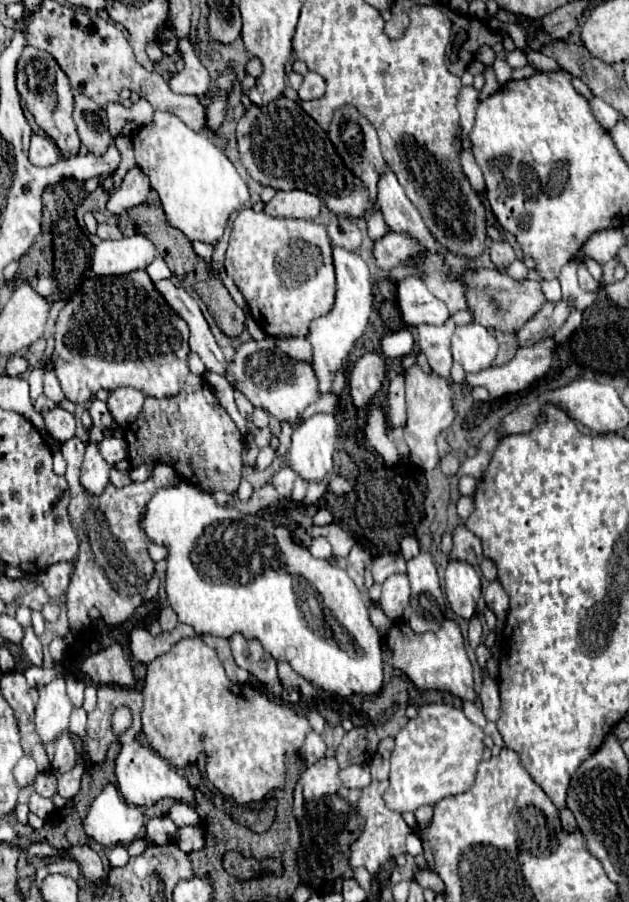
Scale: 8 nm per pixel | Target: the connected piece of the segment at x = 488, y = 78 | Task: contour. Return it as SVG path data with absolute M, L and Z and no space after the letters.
M489 66L487 70L485 70L485 86L479 90L479 100L485 100L485 98L489 98L493 92L497 92L499 90L499 82L497 82L497 78L495 78L495 72L493 72L493 68Z

